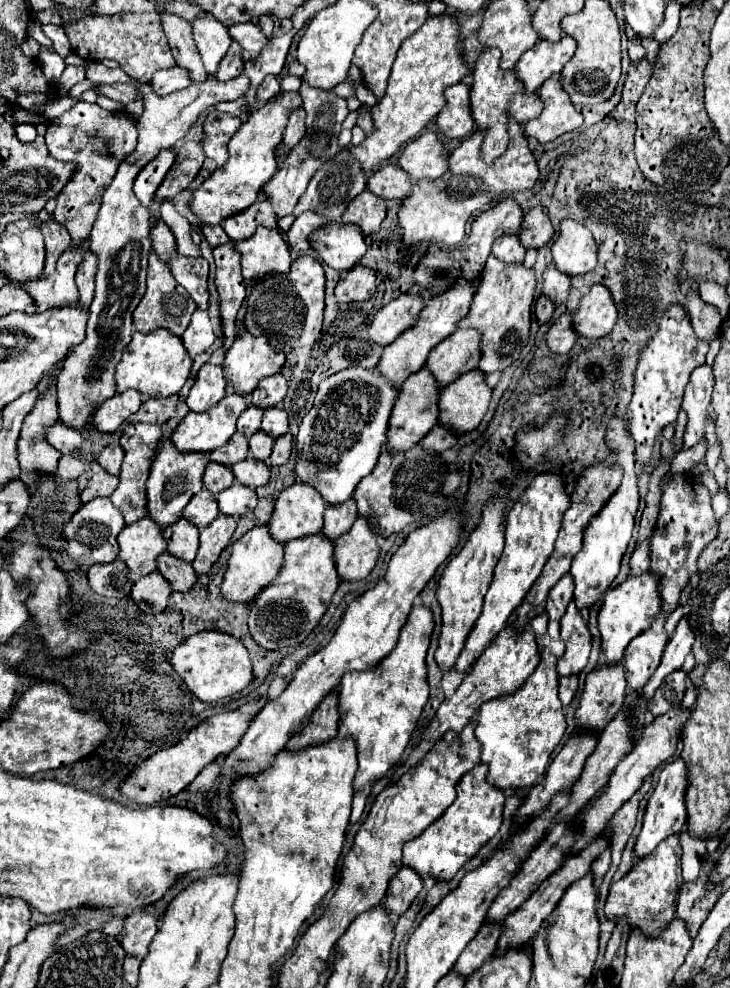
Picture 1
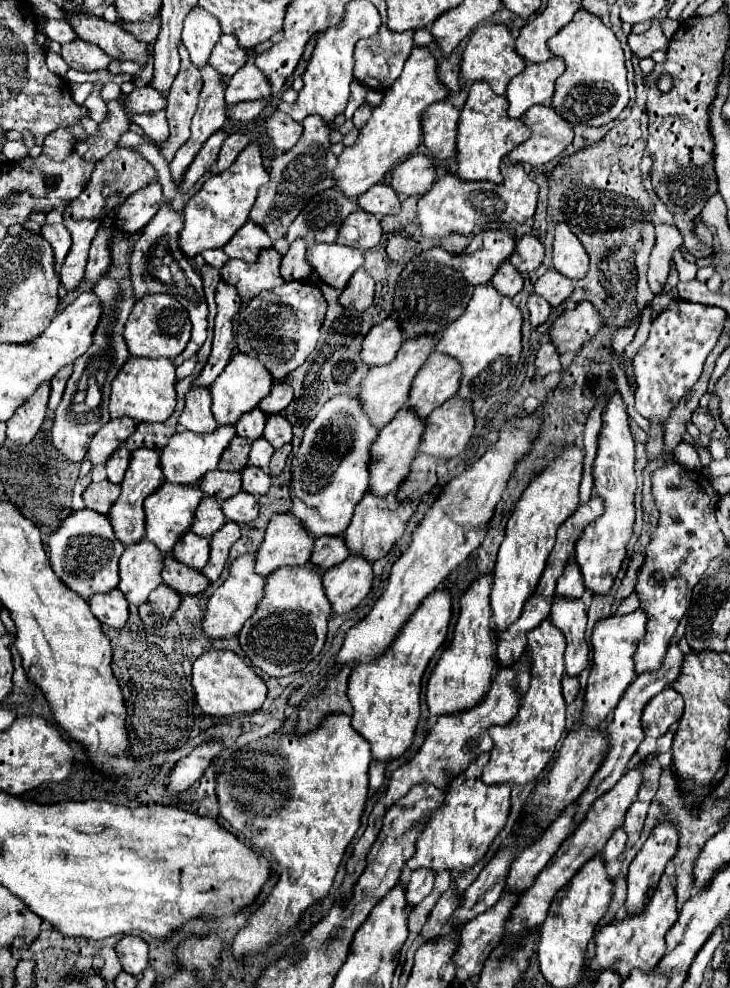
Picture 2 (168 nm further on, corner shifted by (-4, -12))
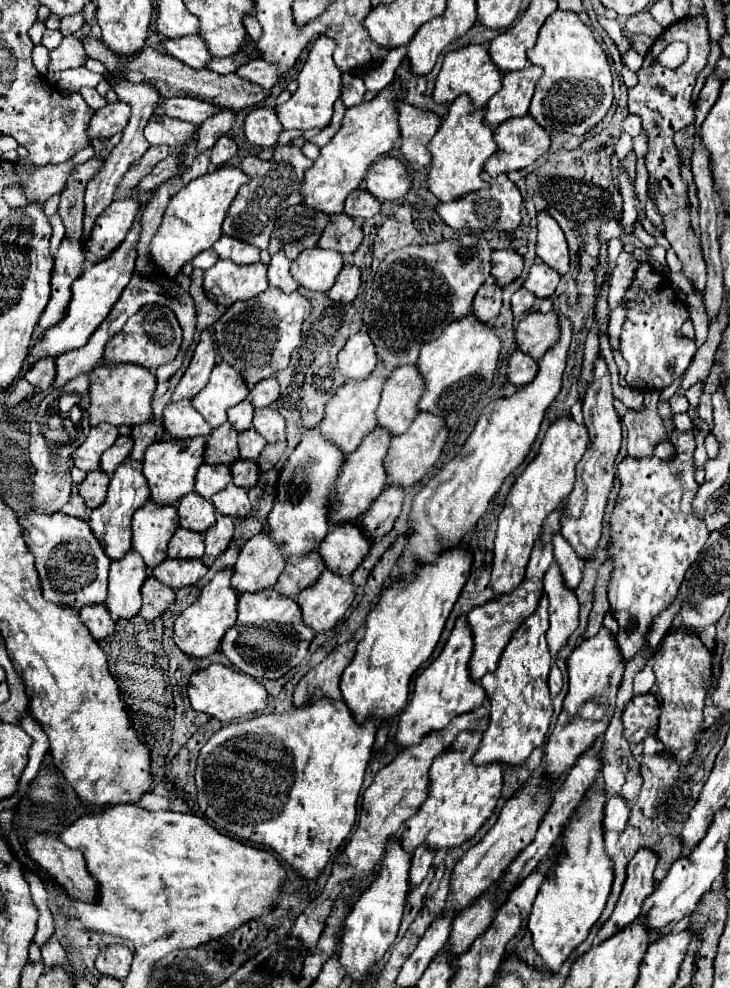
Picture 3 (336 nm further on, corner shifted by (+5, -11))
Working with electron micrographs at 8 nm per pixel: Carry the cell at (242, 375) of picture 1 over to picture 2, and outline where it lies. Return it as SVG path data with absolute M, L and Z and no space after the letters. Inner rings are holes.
M238 353L232 357L230 365L220 373L220 377L212 383L210 393L212 393L212 413L220 425L234 425L244 413L252 411L262 397L270 393L272 387L272 377L260 361L248 357L246 353Z

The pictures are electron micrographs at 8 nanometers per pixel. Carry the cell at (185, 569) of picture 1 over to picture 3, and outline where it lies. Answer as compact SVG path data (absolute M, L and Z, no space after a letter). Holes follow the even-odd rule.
M167 558L153 570L153 576L165 586L179 590L199 582L207 574L207 566L201 560L173 560Z

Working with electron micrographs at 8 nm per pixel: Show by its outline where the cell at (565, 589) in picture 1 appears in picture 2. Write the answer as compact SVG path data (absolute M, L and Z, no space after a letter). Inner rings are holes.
M572 559L564 573L558 577L556 593L562 597L582 597L584 593L584 581L580 581L580 569L576 569L576 561Z

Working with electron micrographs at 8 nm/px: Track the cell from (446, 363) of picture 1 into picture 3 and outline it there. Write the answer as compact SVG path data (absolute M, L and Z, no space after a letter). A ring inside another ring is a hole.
M399 366L391 372L383 386L381 402L377 408L377 424L389 428L393 436L403 434L411 420L419 414L419 400L425 392L425 380L417 366Z

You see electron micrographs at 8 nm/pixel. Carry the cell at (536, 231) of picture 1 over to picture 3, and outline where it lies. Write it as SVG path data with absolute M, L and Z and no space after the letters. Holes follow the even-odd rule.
M511 248L495 250L493 252L493 262L491 262L491 276L501 286L505 286L505 284L509 284L509 282L513 282L515 278L521 276L523 262L525 262L525 258Z

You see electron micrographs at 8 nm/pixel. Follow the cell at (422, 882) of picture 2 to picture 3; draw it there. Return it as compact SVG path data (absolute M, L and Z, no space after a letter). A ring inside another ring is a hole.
M417 848L413 852L413 858L411 858L411 870L409 870L409 884L411 888L419 886L425 876L429 874L429 868L431 868L431 860L433 860L433 852L423 852L423 848Z

